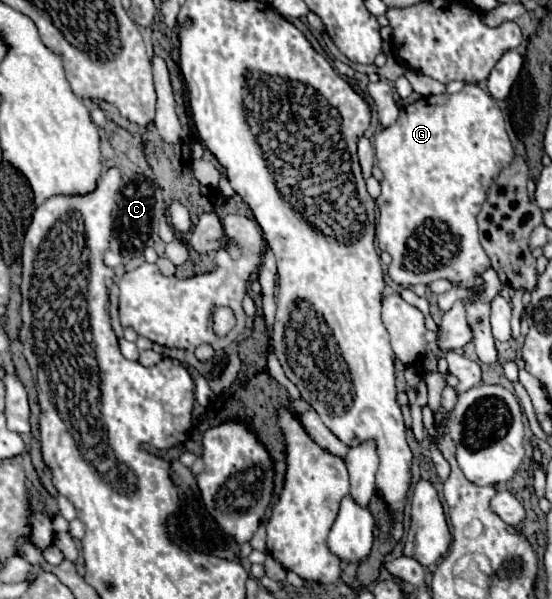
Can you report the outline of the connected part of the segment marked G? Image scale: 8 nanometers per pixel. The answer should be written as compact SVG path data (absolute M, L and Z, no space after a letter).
M466 83L464 89L454 95L442 93L422 97L416 103L402 107L394 125L376 133L374 149L378 167L384 173L382 193L376 199L376 207L380 209L376 241L380 251L390 253L392 257L388 267L390 279L402 287L412 287L416 283L428 285L434 279L448 279L458 281L464 287L480 289L482 279L476 277L476 273L484 271L490 265L490 259L478 241L476 215L494 177L510 165L514 155L506 135L502 111L490 93L478 85Z

